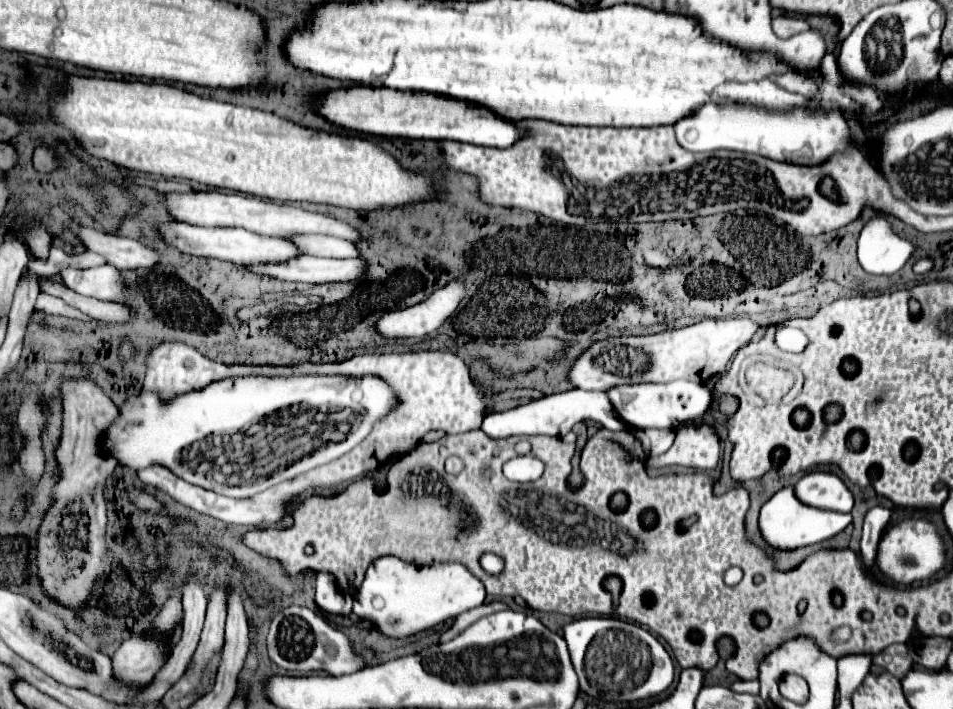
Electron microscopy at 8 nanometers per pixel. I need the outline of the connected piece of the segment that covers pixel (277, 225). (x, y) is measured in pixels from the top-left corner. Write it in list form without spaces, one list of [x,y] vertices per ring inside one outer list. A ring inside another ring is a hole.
[[[193,190],[193,192],[167,192],[163,196],[163,208],[181,222],[193,222],[199,226],[237,226],[263,236],[285,236],[285,234],[329,234],[345,240],[359,240],[359,232],[335,218],[305,212],[291,204],[277,204],[257,196],[223,194],[217,190]]]

